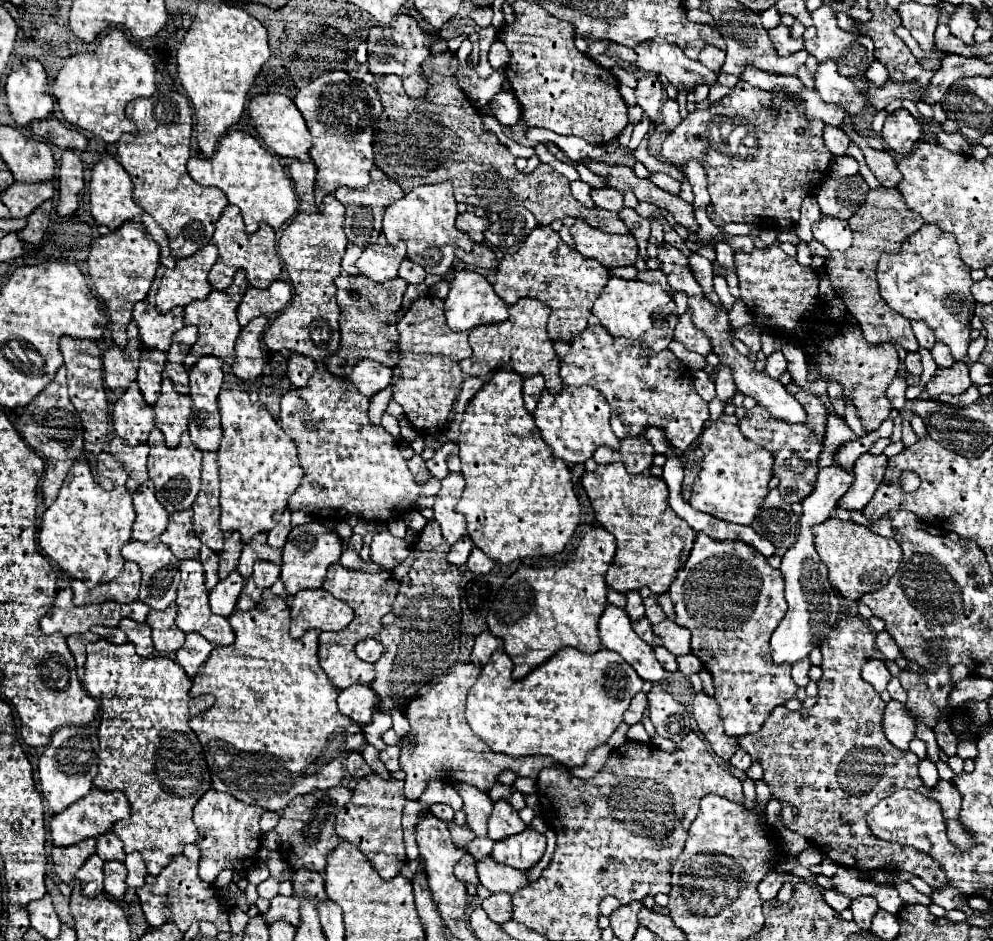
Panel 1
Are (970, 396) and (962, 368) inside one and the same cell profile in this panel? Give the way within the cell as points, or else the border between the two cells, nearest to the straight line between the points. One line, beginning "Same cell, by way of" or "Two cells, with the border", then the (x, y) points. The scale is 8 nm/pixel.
Two cells, with the border (937, 399), (939, 396), (942, 396), (943, 394), (950, 394), (955, 396), (961, 395), (970, 388), (970, 385), (973, 385)

